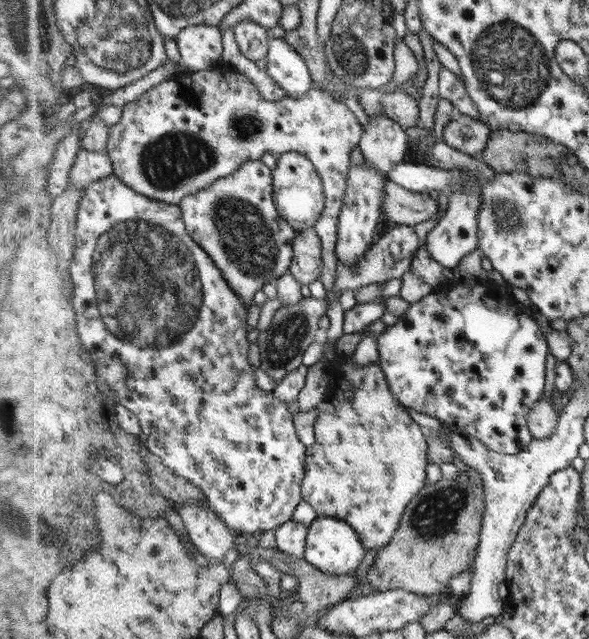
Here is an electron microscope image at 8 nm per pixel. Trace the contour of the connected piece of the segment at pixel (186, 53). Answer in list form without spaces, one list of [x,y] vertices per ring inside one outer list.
[[[189,26],[179,34],[177,44],[182,55],[179,64],[190,71],[211,70],[222,64],[225,47],[221,26]]]

